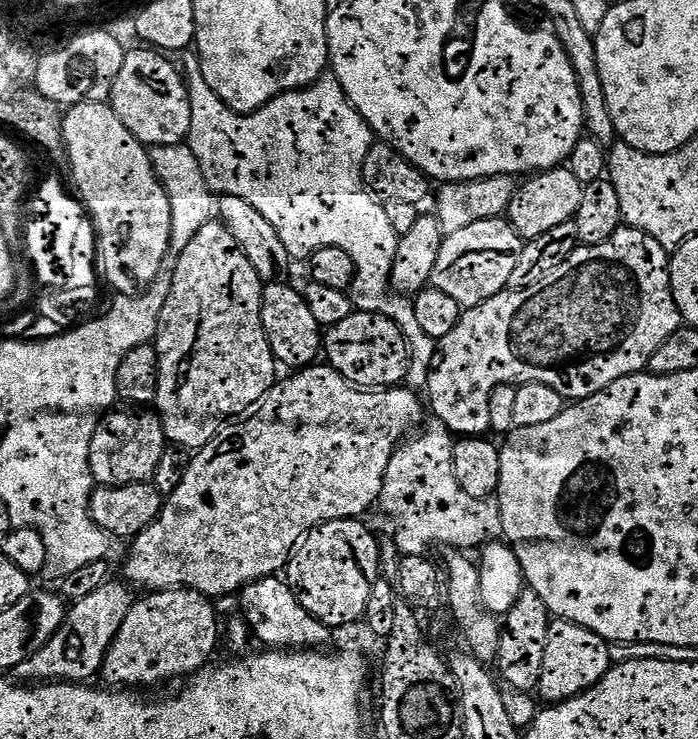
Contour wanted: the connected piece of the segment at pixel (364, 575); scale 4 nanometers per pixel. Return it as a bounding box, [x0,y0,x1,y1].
[286,518,382,630]

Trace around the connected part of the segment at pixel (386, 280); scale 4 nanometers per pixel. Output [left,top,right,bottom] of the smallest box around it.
[186,74,422,338]

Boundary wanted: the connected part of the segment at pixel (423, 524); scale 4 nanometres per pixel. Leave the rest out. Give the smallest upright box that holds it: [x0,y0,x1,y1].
[378,415,504,557]

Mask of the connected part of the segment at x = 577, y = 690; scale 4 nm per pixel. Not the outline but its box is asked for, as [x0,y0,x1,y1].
[538,619,614,705]

